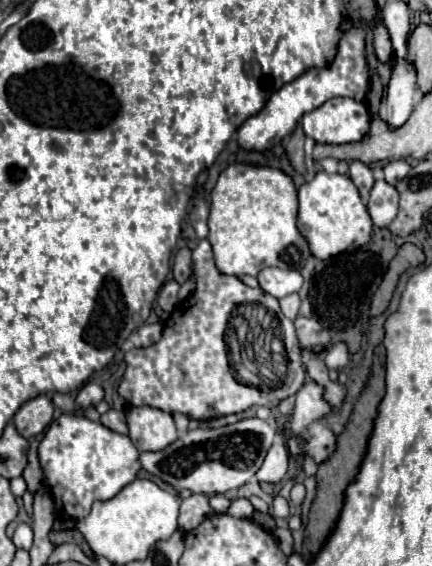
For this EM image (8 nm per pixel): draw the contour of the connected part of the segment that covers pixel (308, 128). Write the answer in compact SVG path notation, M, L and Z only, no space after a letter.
M333 97L313 111L305 113L301 123L307 137L317 143L353 143L359 141L369 127L371 115L365 103L347 97Z

